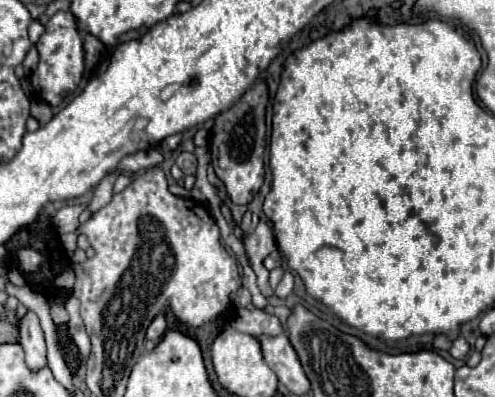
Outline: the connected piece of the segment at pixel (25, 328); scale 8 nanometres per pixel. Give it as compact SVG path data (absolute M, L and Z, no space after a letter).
M28 312L22 318L20 326L20 346L26 354L26 364L32 372L38 372L48 366L46 360L46 344L44 344L44 332L40 328L38 316L34 312Z

